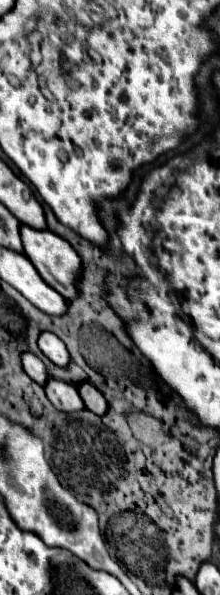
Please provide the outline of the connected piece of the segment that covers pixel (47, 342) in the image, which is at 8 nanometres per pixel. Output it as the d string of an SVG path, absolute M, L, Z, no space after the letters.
M44 331L44 333L40 335L40 339L38 339L38 347L40 347L40 351L42 351L54 365L60 365L60 367L68 365L70 355L68 355L68 351L66 351L66 345L64 345L64 341L60 341L54 333Z

